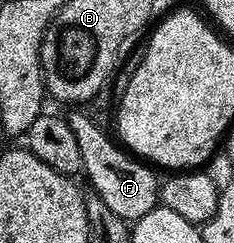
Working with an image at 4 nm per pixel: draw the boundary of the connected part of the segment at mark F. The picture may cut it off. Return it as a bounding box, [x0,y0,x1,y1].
[67,110,159,222]

